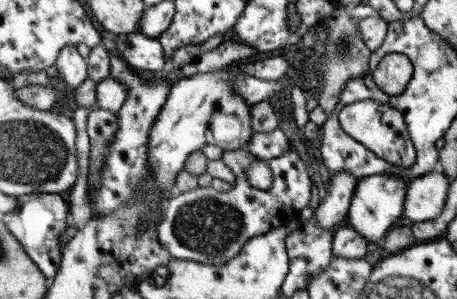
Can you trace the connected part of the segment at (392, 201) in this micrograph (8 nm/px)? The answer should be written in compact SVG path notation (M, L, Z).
M374 174L359 179L347 217L342 223L350 224L369 243L375 243L385 237L392 224L402 215L406 192L407 183L397 175Z

